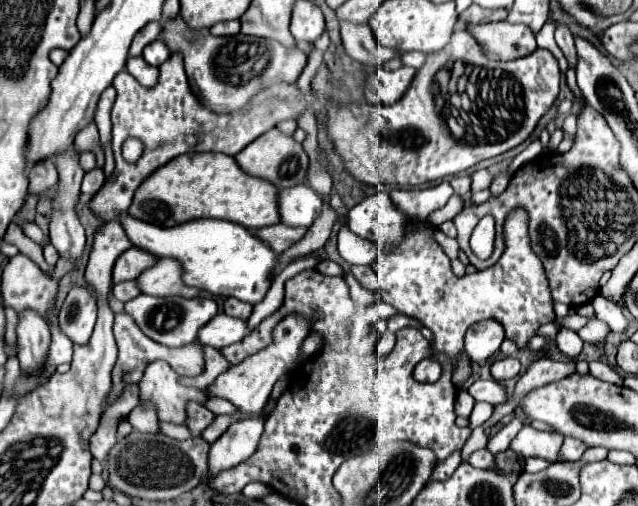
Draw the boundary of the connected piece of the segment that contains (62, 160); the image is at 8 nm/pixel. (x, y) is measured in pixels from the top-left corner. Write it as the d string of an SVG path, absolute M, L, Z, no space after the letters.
M68 149L62 155L56 155L54 163L56 163L56 169L60 173L60 183L58 183L58 189L54 193L54 217L50 221L50 243L58 249L58 253L62 257L78 259L84 253L86 235L84 235L84 227L80 225L80 221L74 213L74 205L76 205L78 195L80 195L80 183L82 183L82 177L84 177L84 169L80 167L78 155L74 153L74 149Z

